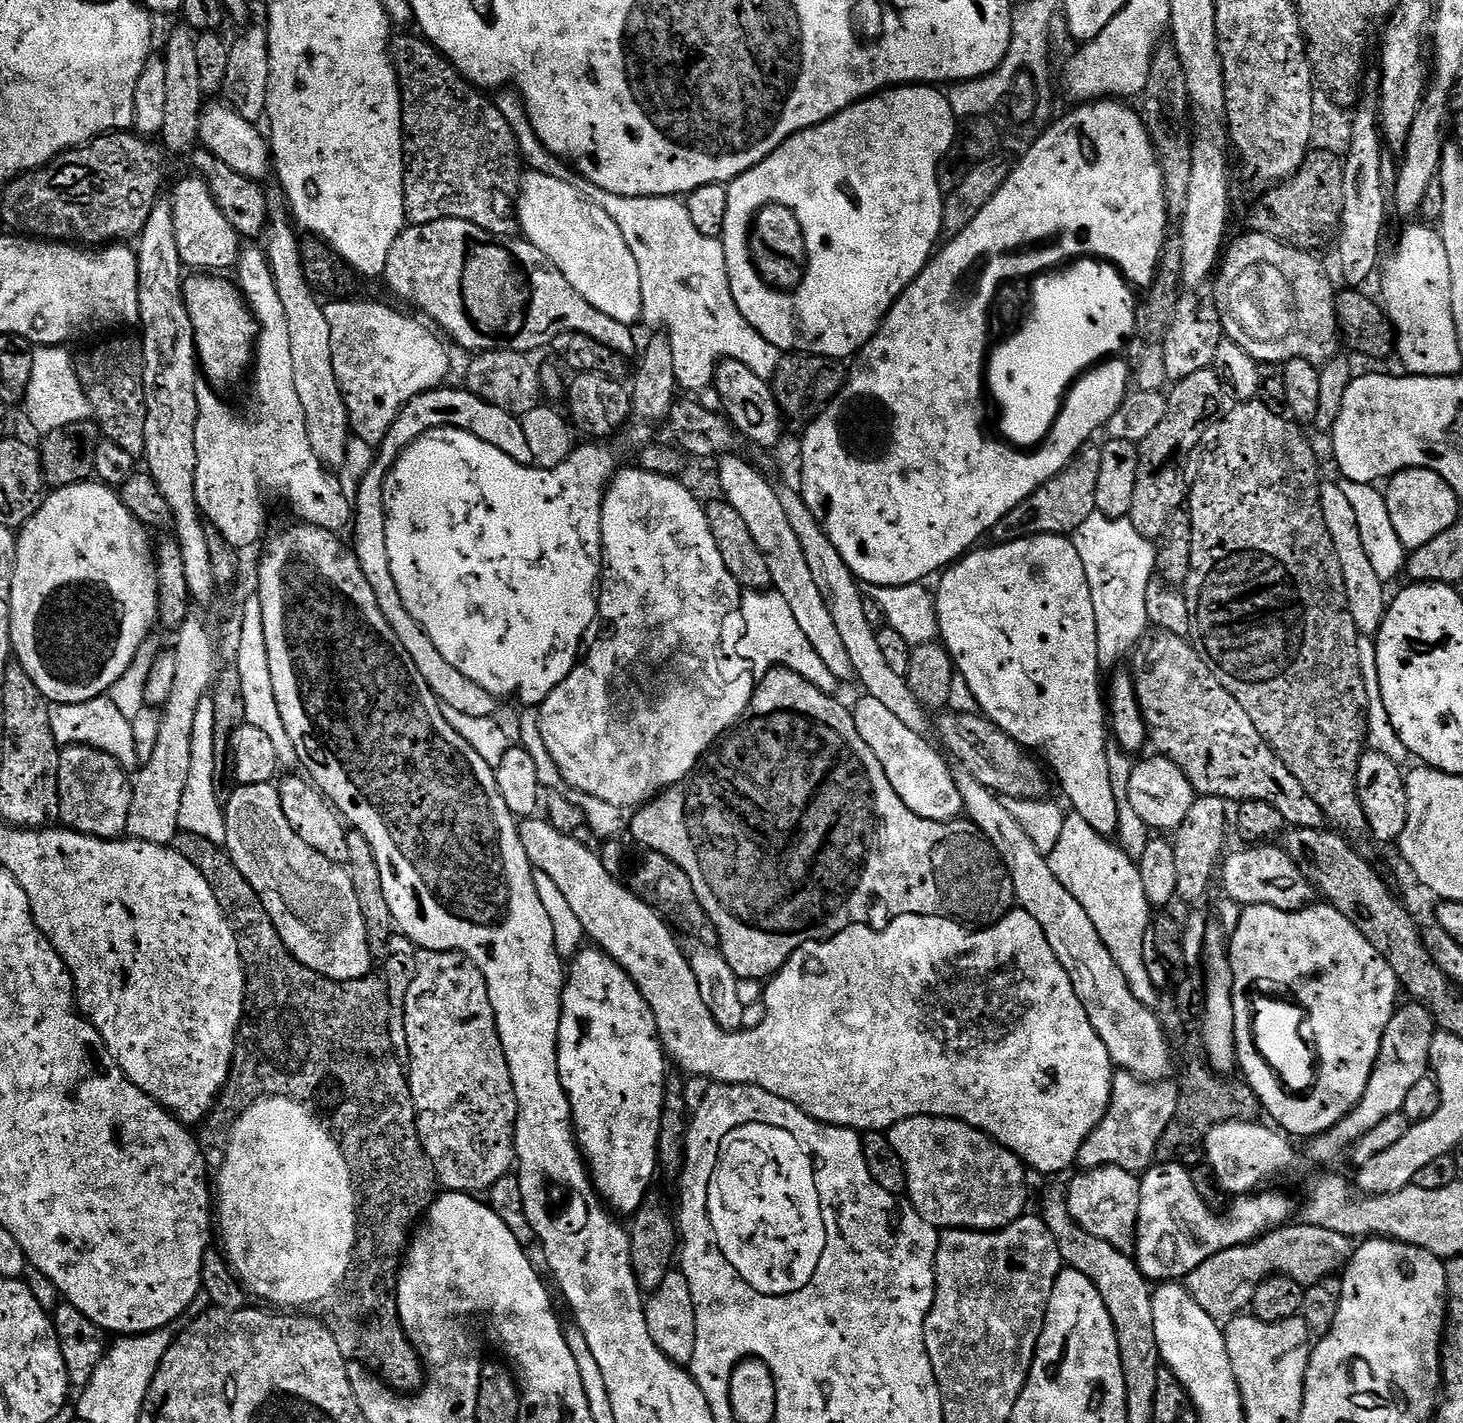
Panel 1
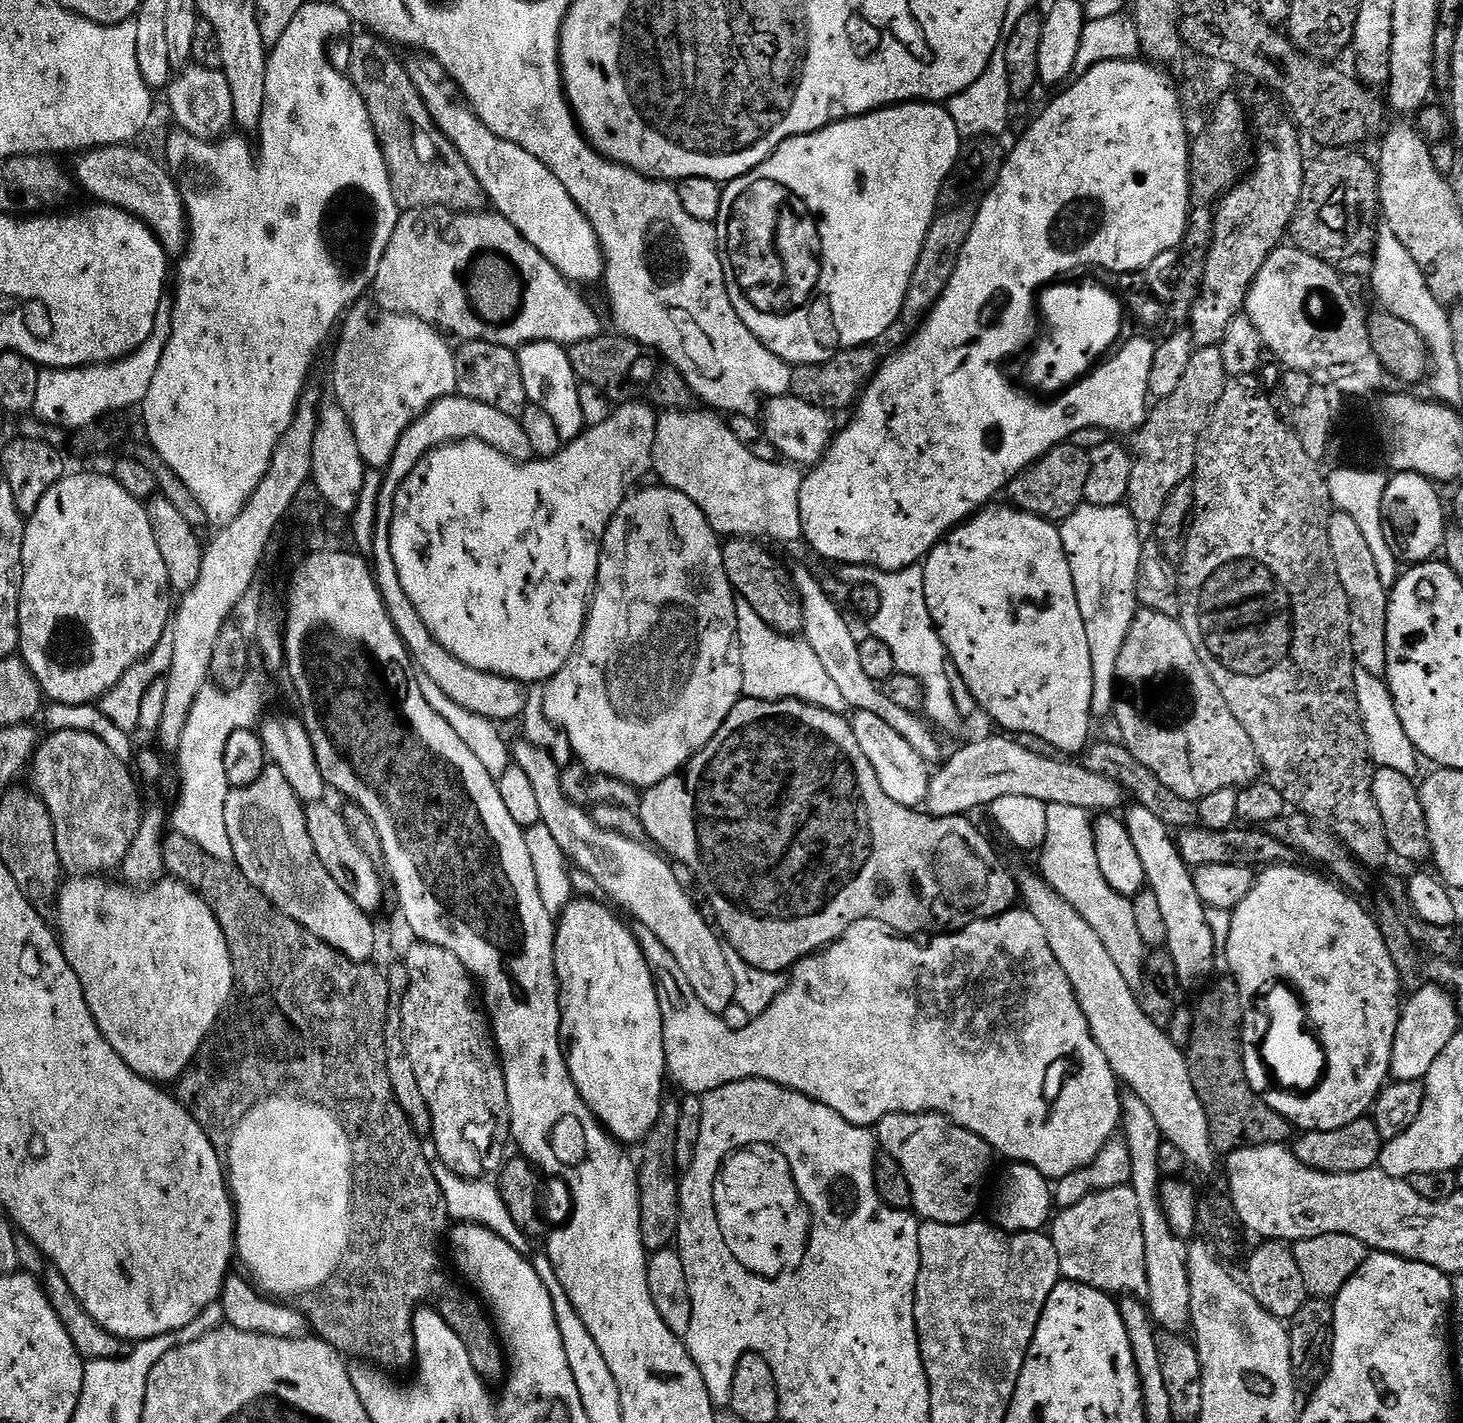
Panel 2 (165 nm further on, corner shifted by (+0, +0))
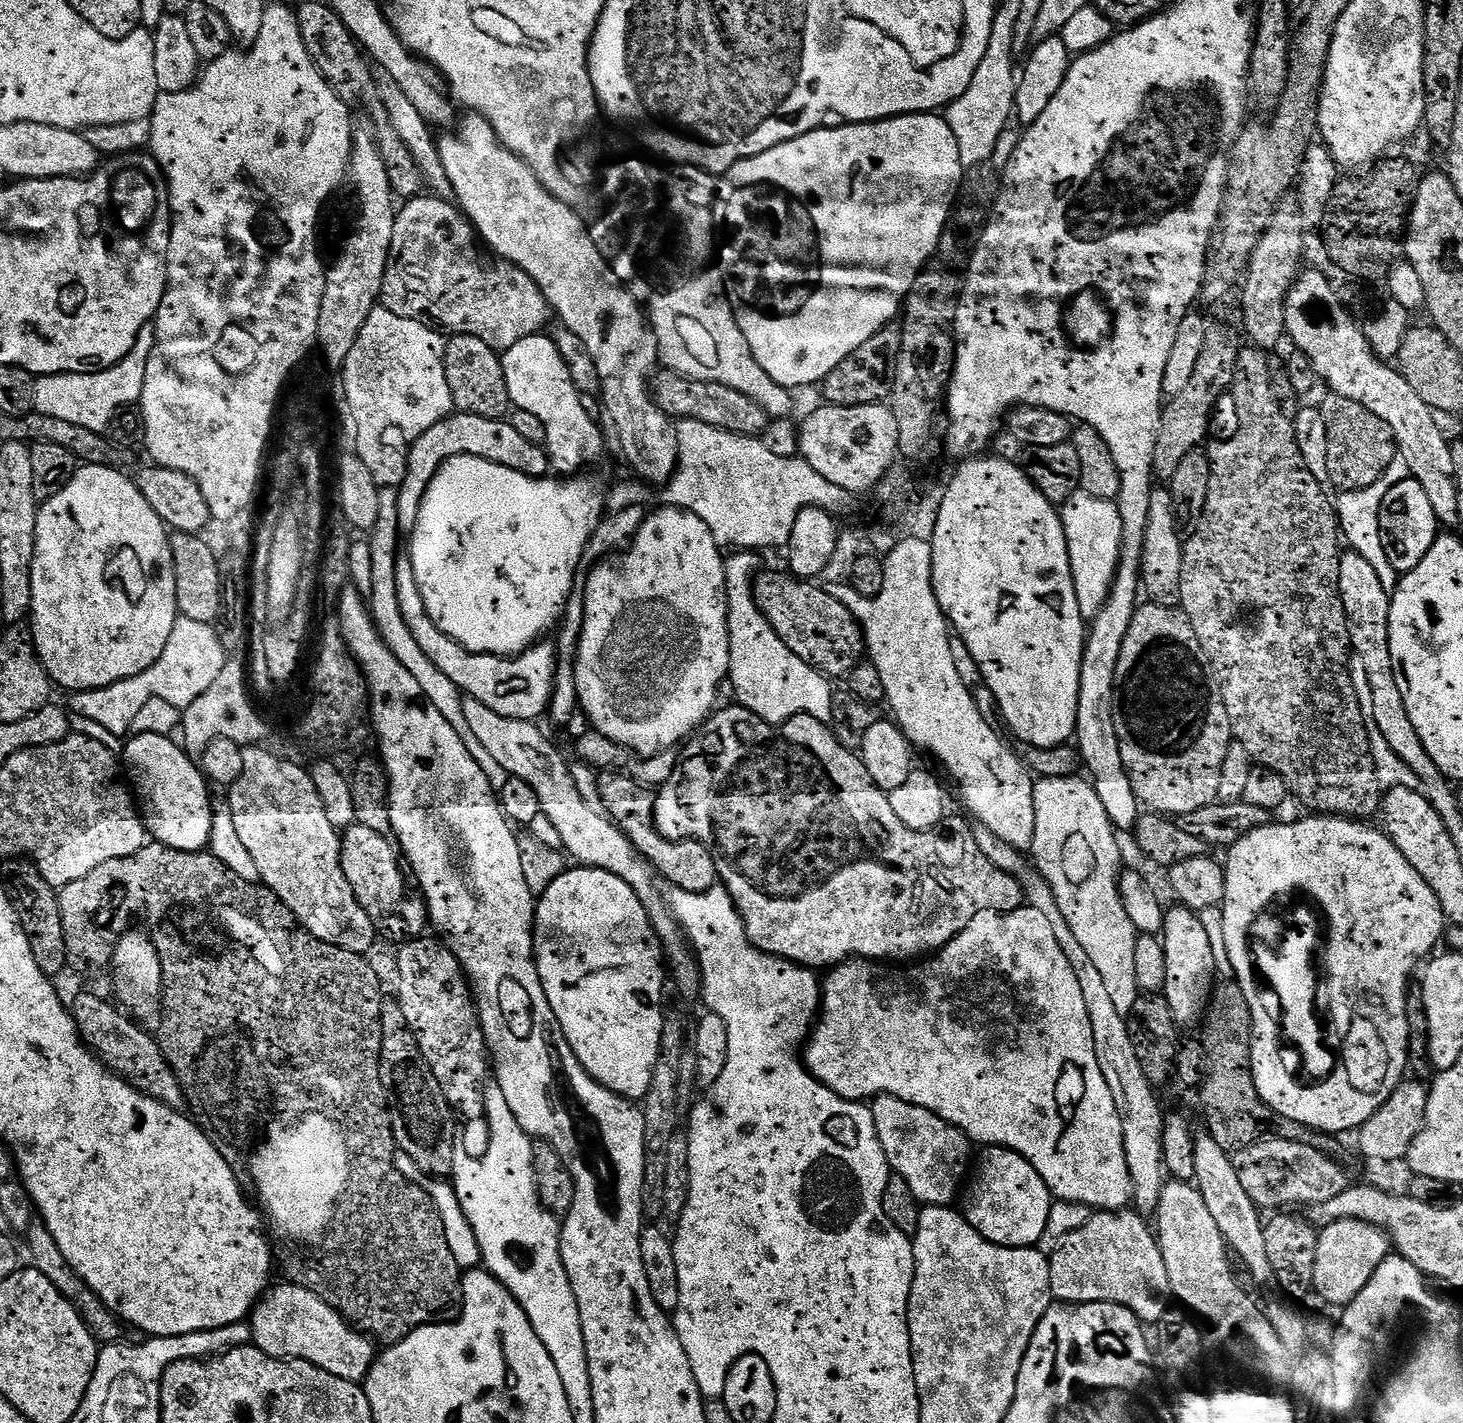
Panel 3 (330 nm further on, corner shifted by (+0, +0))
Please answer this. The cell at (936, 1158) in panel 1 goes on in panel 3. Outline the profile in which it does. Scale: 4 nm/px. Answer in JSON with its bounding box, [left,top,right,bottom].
[870,1096,974,1208]

